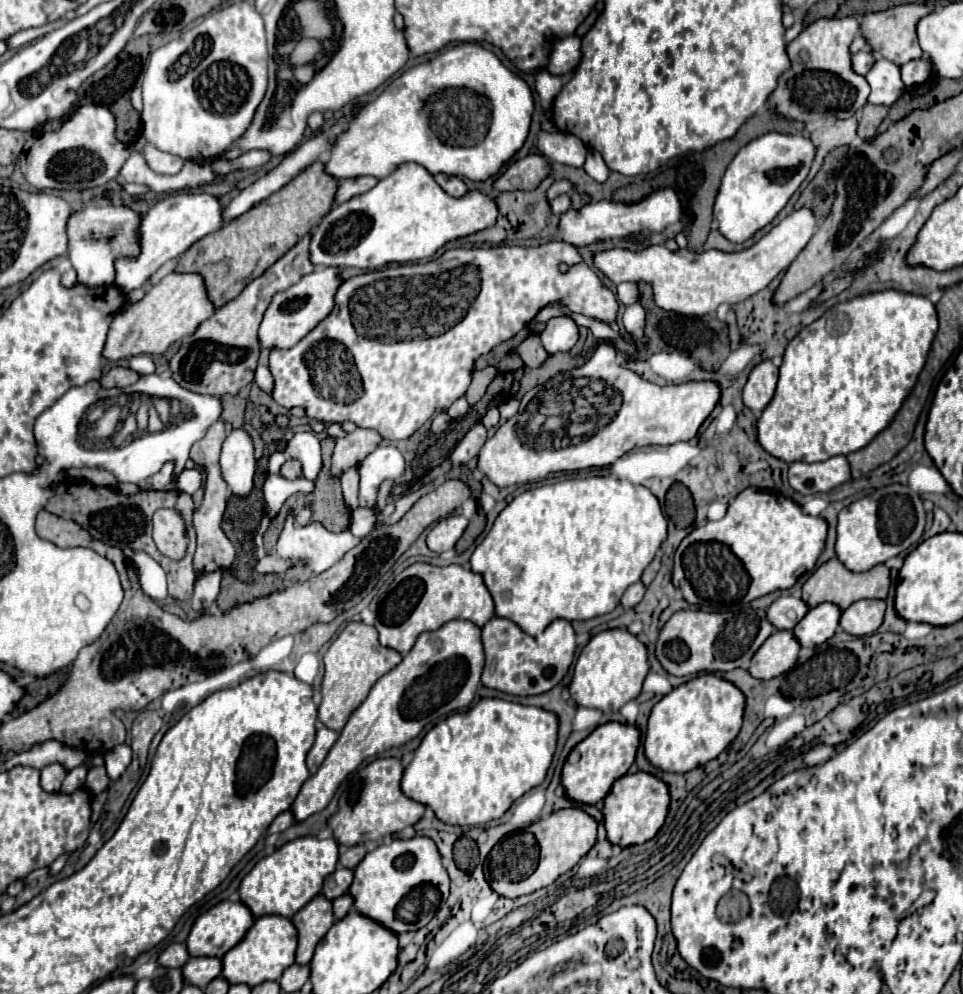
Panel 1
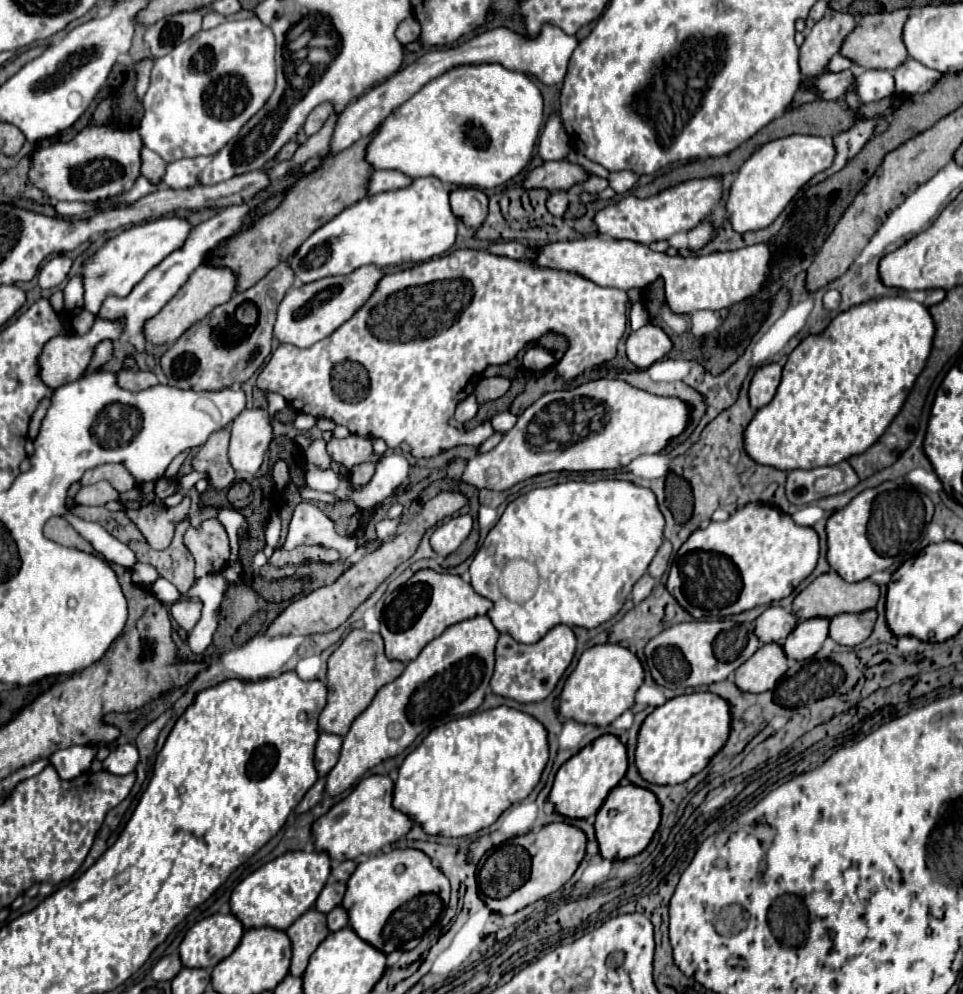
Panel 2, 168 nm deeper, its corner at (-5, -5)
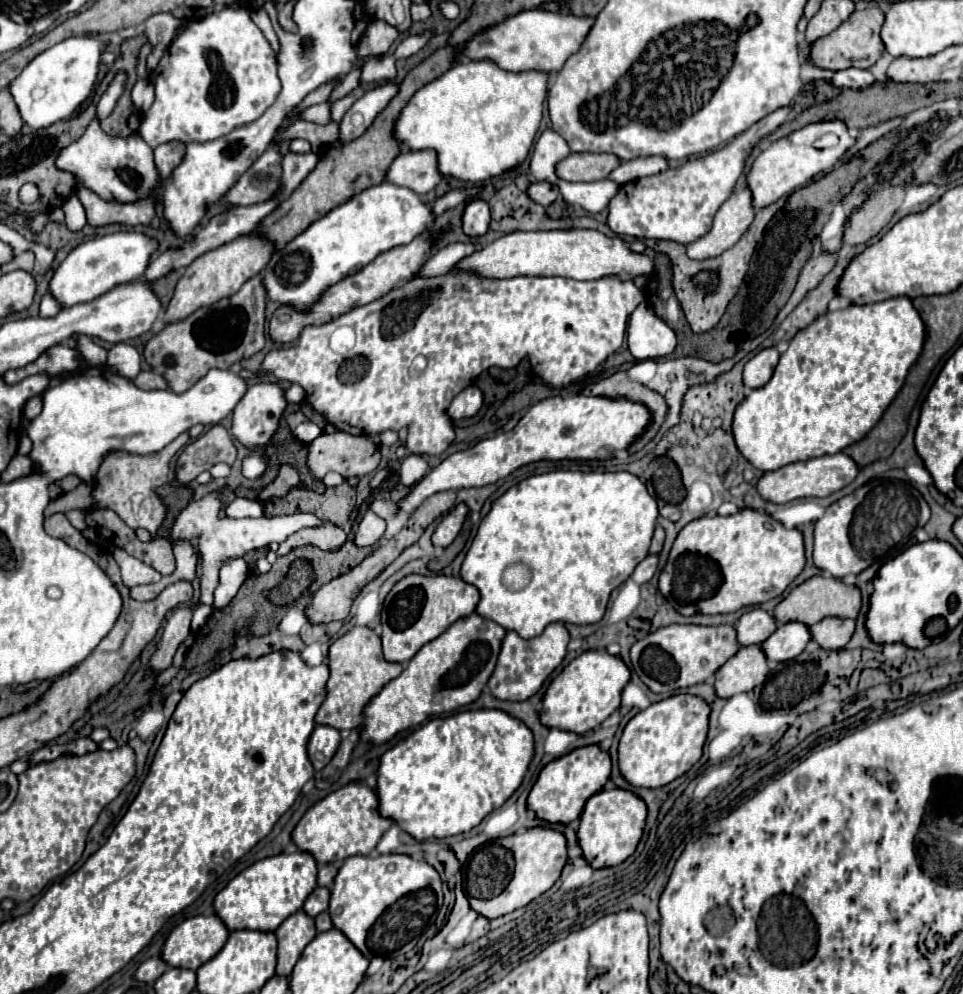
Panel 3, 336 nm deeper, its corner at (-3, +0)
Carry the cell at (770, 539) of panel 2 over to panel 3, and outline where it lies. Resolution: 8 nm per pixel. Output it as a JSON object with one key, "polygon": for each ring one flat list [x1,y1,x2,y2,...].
{"polygon":[[741,509,735,515,699,517,687,523,659,575,659,591,681,615,731,613,779,597,803,567,805,543,799,529,787,529,767,513]]}

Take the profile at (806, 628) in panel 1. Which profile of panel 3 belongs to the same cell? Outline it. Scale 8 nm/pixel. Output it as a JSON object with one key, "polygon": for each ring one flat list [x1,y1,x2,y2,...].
{"polygon":[[791,621,779,625,777,631,761,647,771,661,791,661,803,653,809,641,809,627,801,625,799,621]]}

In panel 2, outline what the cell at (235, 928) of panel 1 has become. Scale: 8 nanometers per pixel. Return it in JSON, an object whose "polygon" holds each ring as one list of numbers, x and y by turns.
{"polygon":[[213,914,203,918,185,934,179,956,187,968,213,968,227,958,243,936,243,924,233,914]]}

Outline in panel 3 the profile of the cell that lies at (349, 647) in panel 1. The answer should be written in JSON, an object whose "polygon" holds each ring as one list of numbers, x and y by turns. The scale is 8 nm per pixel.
{"polygon":[[353,627,329,647,329,671,331,677,327,681,327,697,315,715,315,723,341,731,357,729,361,725,365,703,377,695,385,683,395,679,403,671,403,665,385,661,381,653,381,639,373,629]]}

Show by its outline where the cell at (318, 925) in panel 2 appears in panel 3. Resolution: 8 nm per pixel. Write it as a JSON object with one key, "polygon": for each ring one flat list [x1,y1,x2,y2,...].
{"polygon":[[303,909,287,917,279,929,275,931,279,941,279,955,277,955,277,975,289,977,297,959,301,957,307,943,311,943,317,935,315,919,309,917]]}

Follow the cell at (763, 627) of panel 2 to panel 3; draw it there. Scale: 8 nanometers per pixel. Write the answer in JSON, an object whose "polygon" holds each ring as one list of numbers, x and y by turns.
{"polygon":[[753,609,737,621,737,641,741,645,761,645,777,629,777,619,773,613,763,609]]}

